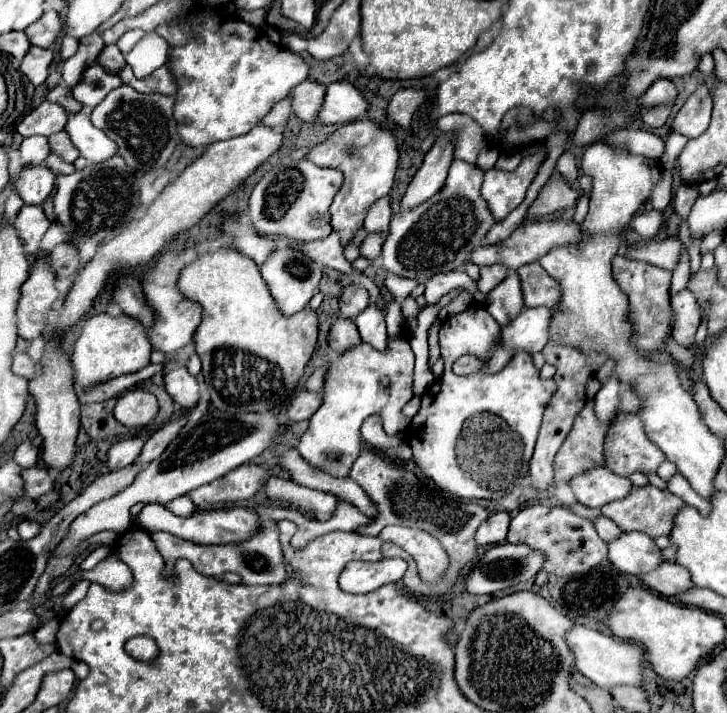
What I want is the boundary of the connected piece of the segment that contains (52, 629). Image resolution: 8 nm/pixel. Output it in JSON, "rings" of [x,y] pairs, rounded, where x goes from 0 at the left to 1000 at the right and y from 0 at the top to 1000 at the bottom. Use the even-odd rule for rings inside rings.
{"rings":[[[69,870],[69,872],[58,875],[47,886],[47,895],[55,898],[55,900],[74,900],[77,898],[77,886],[80,886],[80,875],[77,875],[77,870]]]}

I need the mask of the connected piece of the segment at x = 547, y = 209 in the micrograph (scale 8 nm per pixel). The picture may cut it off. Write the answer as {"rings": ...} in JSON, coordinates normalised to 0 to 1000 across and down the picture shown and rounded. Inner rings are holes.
{"rings":[[[765,241],[754,250],[754,255],[746,261],[740,278],[726,295],[726,309],[737,309],[743,303],[759,300],[773,292],[784,292],[791,288],[796,276],[795,269],[783,258],[776,255],[776,250]]]}

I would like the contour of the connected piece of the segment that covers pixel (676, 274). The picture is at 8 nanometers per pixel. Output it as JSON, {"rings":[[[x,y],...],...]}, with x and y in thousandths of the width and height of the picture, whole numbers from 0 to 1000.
{"rings":[[[939,342],[937,363],[924,383],[922,411],[931,412],[945,403],[949,390],[946,346]]]}

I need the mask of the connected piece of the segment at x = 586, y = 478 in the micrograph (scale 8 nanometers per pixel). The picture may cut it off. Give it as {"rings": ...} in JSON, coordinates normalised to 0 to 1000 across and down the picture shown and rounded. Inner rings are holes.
{"rings":[[[817,654],[814,659],[787,670],[784,684],[798,707],[809,712],[828,712],[836,704],[858,698],[869,684],[869,676],[858,668],[842,665],[834,654]]]}

